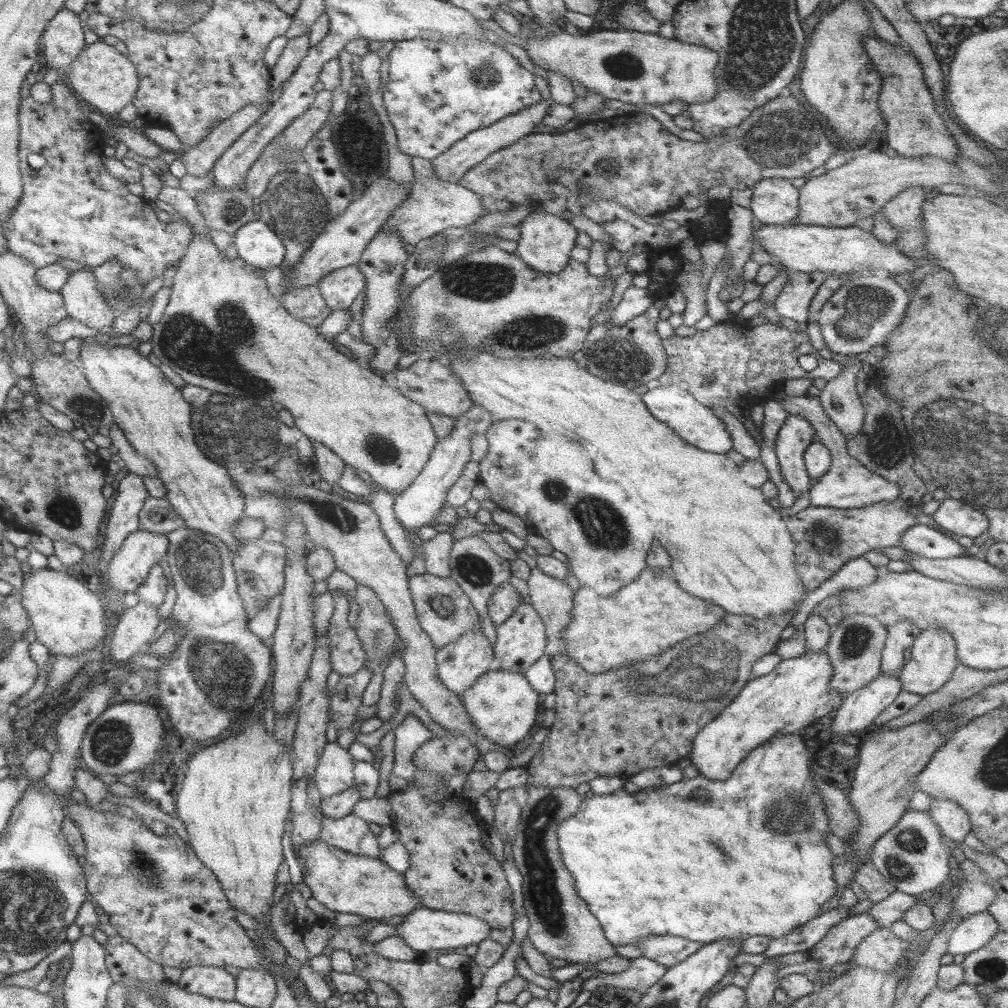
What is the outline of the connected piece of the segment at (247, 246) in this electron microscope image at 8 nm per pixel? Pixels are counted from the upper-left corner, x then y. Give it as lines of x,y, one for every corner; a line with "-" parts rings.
260,219
252,220
235,232
238,259
257,270
272,270
285,258
285,246
278,235

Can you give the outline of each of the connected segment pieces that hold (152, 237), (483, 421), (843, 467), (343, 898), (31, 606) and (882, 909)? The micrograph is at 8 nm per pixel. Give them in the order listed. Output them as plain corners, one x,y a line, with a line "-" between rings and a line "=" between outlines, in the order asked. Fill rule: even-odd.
58,80
56,83
56,102
48,102
48,104
41,104
36,102
31,96
24,98
20,102
18,119
19,119
19,169
23,180
23,193
16,205
16,208
11,212
11,217
8,223
3,224
4,236
7,238
7,246
18,258
28,260
30,264
34,265
36,269
44,268
45,266
58,263
60,259
69,259
84,265
90,270
98,266
102,266
108,260
118,260
118,264
123,269
132,269
137,272
137,279
146,284
158,276
162,276
163,272
172,265
179,262
187,249
187,246
194,238
194,230
186,223
182,223
181,219
170,223
164,223
156,217
154,209
150,206
151,201
145,200
143,197
136,196
126,188
125,182
115,178
102,163
103,149
105,148
105,139
103,136
103,129
100,126
94,125
88,116
84,115
81,110
79,98
72,94
71,88
66,82
-
36,152
42,154
46,158
47,163
41,169
34,169
28,165
28,155
=
473,404
464,414
456,418
451,433
446,438
437,440
438,446
430,454
424,469
406,490
394,498
394,516
407,533
416,534
421,527
434,524
434,520
439,516
441,508
446,502
450,488
460,479
464,467
470,463
471,438
475,434
485,434
493,421
492,413
483,409
483,406
=
776,388
773,396
776,401
784,406
786,412
805,418
814,427
815,435
820,438
821,443
828,448
831,454
830,469
820,479
815,480
815,484
811,486
809,491
810,505
822,505
834,509
854,509
882,501
899,502
900,492
898,492
898,486
894,482
888,482
882,476
870,472
868,468
862,466
860,462
848,454
846,450
847,439
838,430
834,422
828,418
817,397
807,395
791,397
781,388
=
321,840
303,844
299,855
305,862
303,882
310,887
312,897
335,912
381,920
407,915
420,903
406,884
404,875
392,870
381,858
350,854
=
49,567
23,574
22,607
32,622
36,638
52,655
79,655
103,644
108,630
108,616
99,594
92,593
81,580
64,570
=
895,889
886,899
874,903
867,913
878,923
879,927
891,927
893,922
901,920
904,912
918,902
922,901
920,899
917,901
915,895

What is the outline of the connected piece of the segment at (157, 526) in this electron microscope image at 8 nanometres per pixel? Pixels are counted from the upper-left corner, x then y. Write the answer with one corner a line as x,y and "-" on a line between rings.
149,496
141,509
138,518
141,529
146,532
166,535
186,526
165,499

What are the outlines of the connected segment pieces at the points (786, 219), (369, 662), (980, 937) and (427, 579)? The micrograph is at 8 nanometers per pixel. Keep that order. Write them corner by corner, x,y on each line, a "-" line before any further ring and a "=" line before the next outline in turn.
772,177
762,179
754,185
749,209
763,225
790,225
791,222
795,222
798,218
798,205
799,188
792,185
791,179
=
358,584
354,600
360,608
355,631
365,650
366,665
372,670
385,654
393,654
397,630
383,603
370,588
=
980,911
961,920
948,939
948,953
968,955
982,949
999,931
998,922
988,911
=
424,573
409,577
408,582
420,626
437,649
456,642
467,630
482,631
478,611
452,577
442,578

